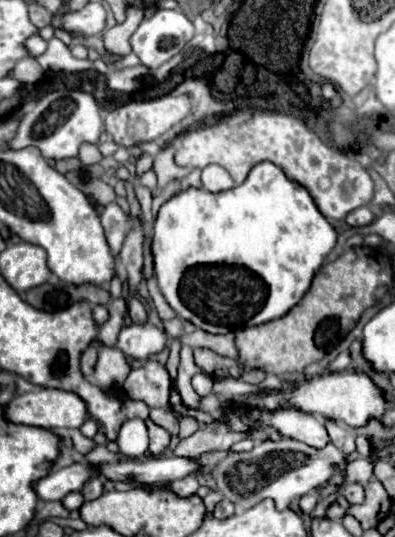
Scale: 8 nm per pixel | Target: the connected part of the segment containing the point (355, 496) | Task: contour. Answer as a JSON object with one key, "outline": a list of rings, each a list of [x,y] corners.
{"outline":[[[345,484],[345,488],[343,488],[343,496],[347,498],[349,504],[361,504],[361,502],[365,500],[363,486],[361,486],[361,484]]]}

